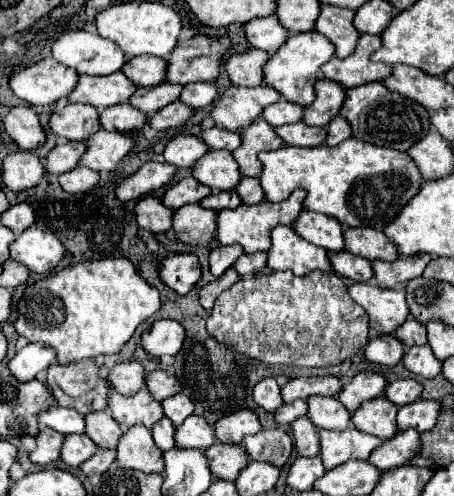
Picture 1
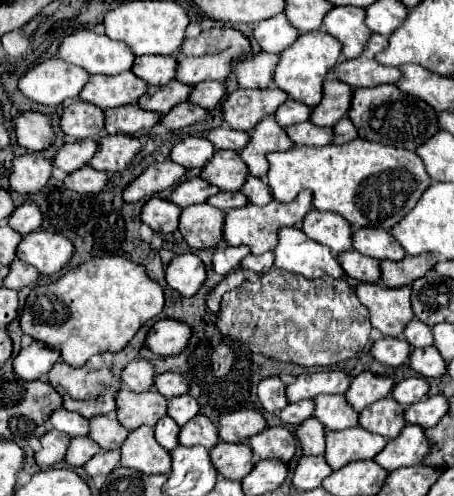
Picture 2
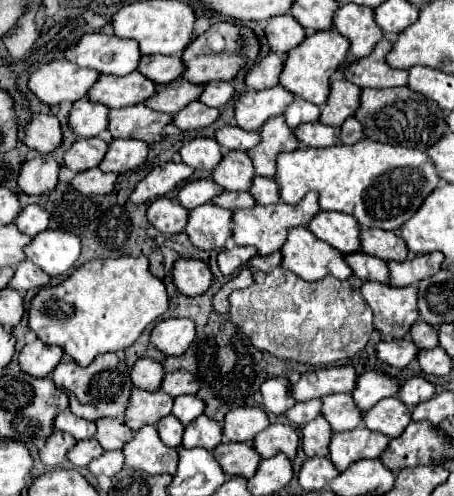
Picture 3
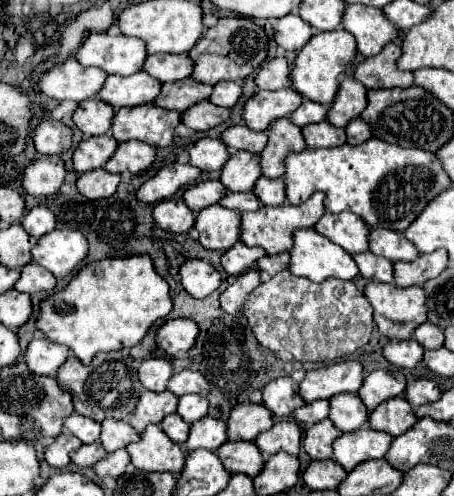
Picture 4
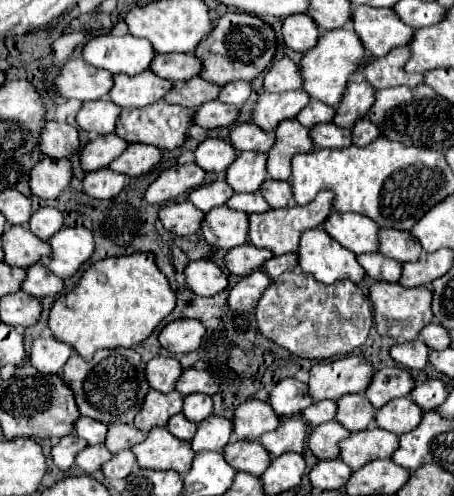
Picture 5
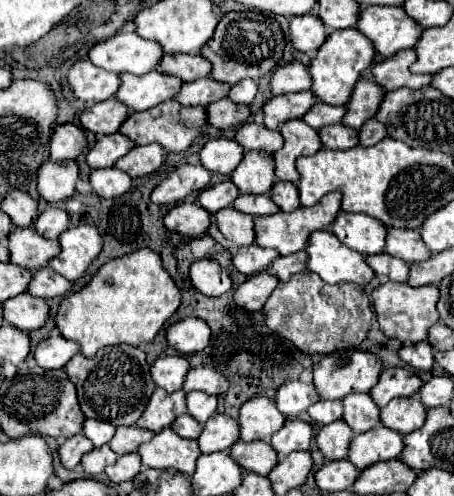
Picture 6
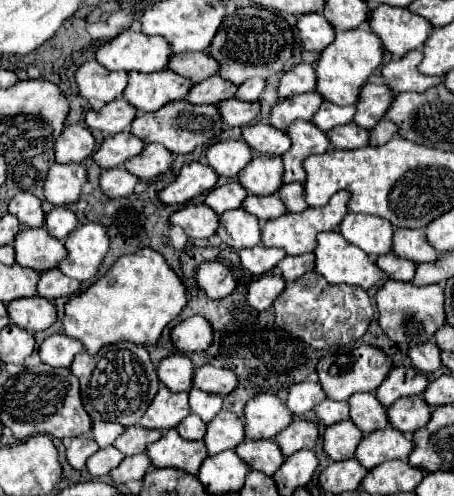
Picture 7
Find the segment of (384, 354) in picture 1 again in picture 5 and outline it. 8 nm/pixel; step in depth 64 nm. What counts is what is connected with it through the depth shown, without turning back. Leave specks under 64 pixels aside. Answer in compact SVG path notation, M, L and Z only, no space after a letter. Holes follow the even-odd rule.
M416 340L416 342L406 342L406 344L398 344L390 350L390 356L394 358L394 362L398 364L408 364L404 368L410 368L410 370L422 370L426 368L428 364L428 352L430 348L422 342L422 340Z

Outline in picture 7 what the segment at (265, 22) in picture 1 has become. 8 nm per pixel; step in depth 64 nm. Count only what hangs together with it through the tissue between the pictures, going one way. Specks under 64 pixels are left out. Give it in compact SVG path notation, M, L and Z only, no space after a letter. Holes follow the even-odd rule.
M306 14L298 18L298 30L304 48L310 52L322 52L334 40L336 34L332 24L328 24L322 14Z

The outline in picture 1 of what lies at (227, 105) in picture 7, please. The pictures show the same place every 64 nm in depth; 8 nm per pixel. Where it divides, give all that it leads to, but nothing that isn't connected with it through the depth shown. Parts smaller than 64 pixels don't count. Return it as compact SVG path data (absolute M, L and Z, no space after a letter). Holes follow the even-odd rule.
M176 100L174 104L168 104L166 108L162 108L160 112L156 112L154 116L150 116L148 124L152 128L156 128L156 130L178 128L178 126L186 124L194 114L196 114L196 110L192 110L192 106L184 104L182 100Z

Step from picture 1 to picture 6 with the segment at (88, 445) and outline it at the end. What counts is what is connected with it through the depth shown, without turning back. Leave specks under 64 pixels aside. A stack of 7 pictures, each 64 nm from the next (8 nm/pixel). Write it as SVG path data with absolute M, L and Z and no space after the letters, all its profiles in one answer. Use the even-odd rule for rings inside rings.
M106 444L102 448L94 448L92 452L88 452L84 458L82 458L82 468L90 474L90 476L96 476L100 472L104 472L106 466L114 464L118 460L118 454L112 452L112 448Z

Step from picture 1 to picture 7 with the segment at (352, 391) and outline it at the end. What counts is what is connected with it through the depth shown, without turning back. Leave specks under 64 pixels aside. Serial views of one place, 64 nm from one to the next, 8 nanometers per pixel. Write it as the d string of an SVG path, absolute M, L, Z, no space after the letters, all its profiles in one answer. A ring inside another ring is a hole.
M396 366L390 370L388 380L380 384L376 396L384 406L392 406L398 398L422 394L428 386L428 376L410 368L410 366Z

